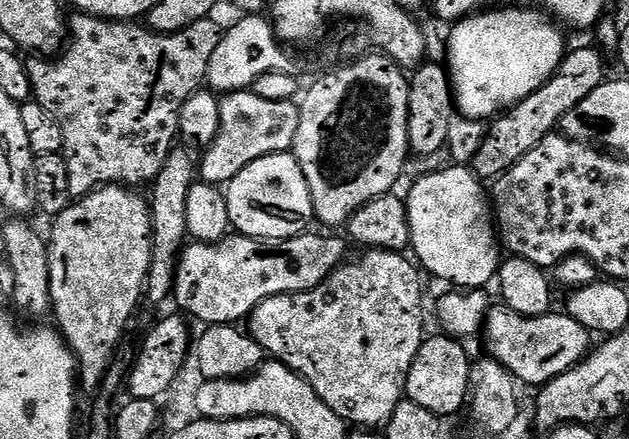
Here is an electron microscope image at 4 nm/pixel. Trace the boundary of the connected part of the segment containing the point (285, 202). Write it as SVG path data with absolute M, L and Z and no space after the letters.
M291 152L254 159L250 167L238 171L226 186L228 219L231 228L245 237L277 241L297 237L313 224L314 210L306 175Z

